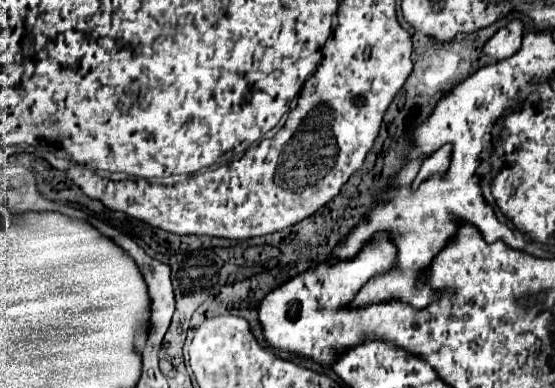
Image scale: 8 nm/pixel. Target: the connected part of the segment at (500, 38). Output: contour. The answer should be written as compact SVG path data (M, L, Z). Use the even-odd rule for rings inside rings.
M513 20L505 28L501 28L483 48L483 52L491 58L507 58L513 56L521 46L521 34L523 34L523 20Z

